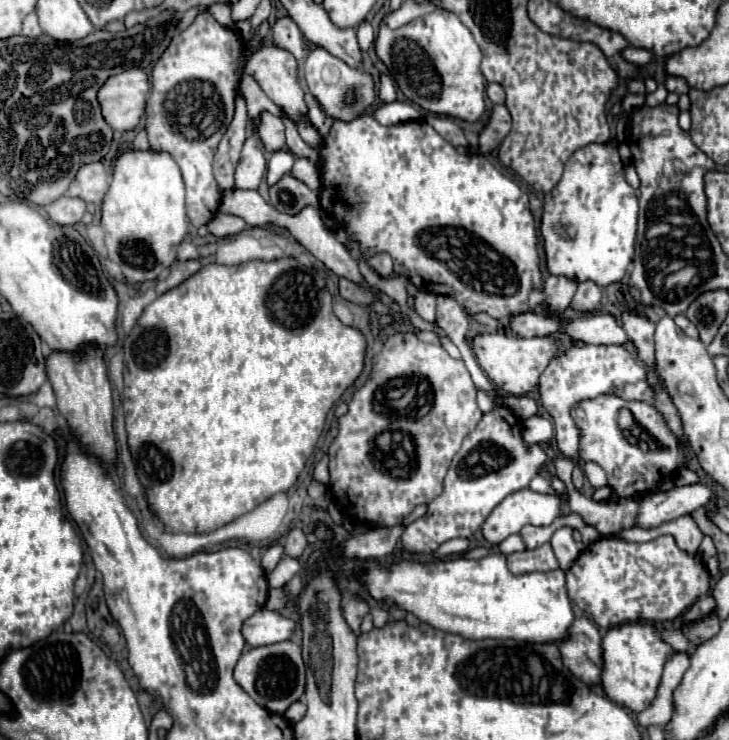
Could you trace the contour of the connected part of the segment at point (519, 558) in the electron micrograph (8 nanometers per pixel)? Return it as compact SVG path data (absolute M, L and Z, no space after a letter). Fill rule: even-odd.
M549 543L537 547L537 549L525 549L521 553L507 555L507 567L515 575L531 573L531 571L553 571L559 567L553 549Z

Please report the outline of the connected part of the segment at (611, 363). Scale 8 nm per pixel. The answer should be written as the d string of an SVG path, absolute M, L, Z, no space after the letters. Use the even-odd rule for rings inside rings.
M585 345L571 347L557 355L539 377L539 401L541 407L551 415L555 425L555 439L563 455L577 457L579 449L579 427L571 417L573 405L599 395L617 395L627 401L645 401L655 405L655 391L649 385L649 367L641 363L625 347L617 345Z

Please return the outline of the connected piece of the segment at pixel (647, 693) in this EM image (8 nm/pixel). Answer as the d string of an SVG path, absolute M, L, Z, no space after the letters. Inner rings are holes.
M625 623L607 631L603 637L603 675L601 685L611 701L621 707L627 707L635 713L647 709L659 689L663 667L667 659L675 653L675 649L661 637L659 625L639 625Z

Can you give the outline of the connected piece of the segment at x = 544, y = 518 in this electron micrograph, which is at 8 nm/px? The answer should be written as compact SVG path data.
M531 489L511 493L485 519L481 533L491 545L519 533L525 525L551 525L561 509L561 495L541 495Z

